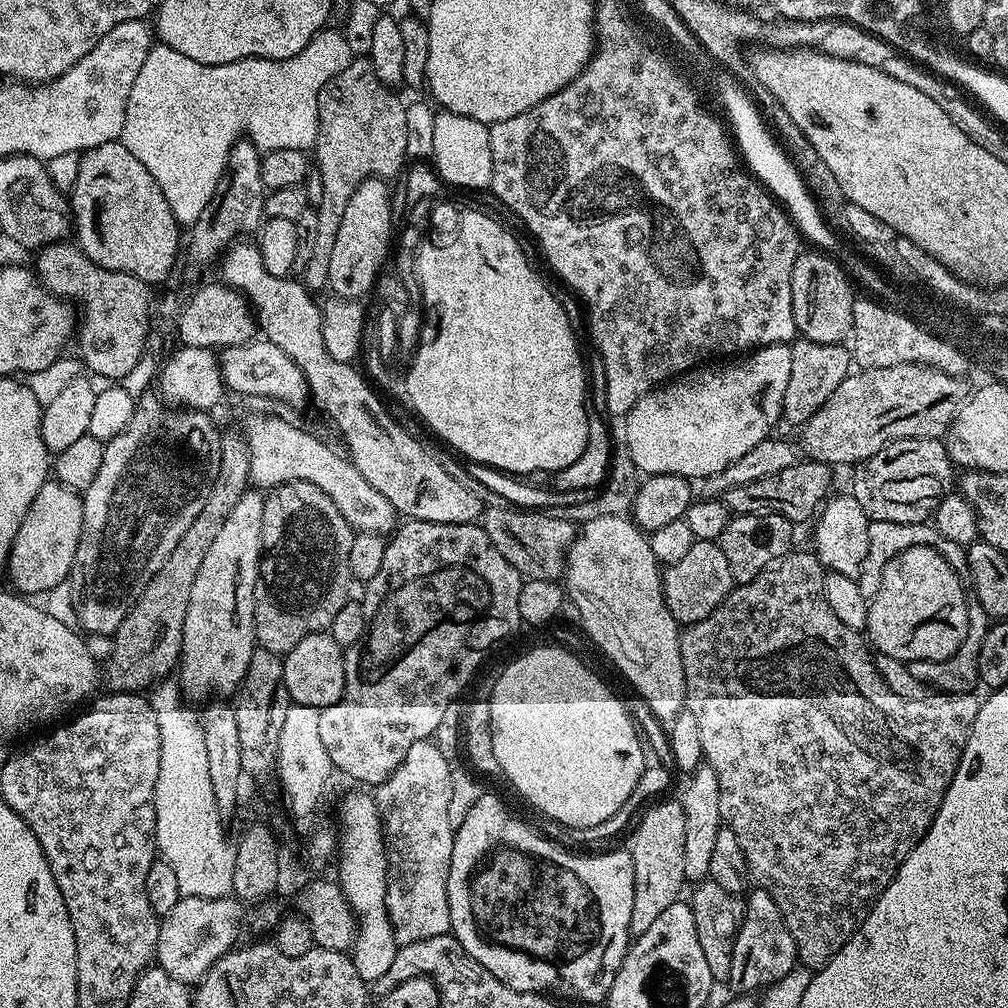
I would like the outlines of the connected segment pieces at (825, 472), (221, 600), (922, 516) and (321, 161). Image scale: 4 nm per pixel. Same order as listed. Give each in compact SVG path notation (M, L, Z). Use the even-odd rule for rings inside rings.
M804 458L799 464L786 466L786 470L778 470L778 474L770 474L770 478L758 478L758 482L746 482L746 486L734 486L724 493L722 499L728 505L729 513L738 516L773 512L793 522L808 519L811 521L833 491L832 472L829 465Z
M247 490L242 494L223 523L222 530L215 535L194 577L182 627L178 663L178 683L185 697L211 697L213 694L231 697L246 678L250 658L256 653L254 606L262 555L264 498L265 493L260 490Z
M943 439L935 440L896 440L887 444L878 454L868 460L863 460L855 469L852 476L850 494L866 510L869 521L881 520L882 522L910 522L911 524L925 523L935 513L942 502L942 498L953 491L954 465L948 456L948 450Z
M354 58L340 74L330 78L318 94L314 168L322 176L324 191L322 204L315 208L318 235L314 251L302 269L302 283L309 290L328 288L330 253L338 239L338 226L342 226L342 214L346 214L350 194L358 190L363 180L389 178L406 162L406 104L392 92L395 91L374 74L371 60Z

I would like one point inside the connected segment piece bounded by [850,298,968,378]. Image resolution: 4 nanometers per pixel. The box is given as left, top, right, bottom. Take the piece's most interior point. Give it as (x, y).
(881, 336)

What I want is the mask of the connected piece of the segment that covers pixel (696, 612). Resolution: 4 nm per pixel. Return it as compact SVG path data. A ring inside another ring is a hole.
M697 540L678 563L667 565L662 572L662 583L666 606L680 626L697 624L709 616L732 593L734 587L726 554L722 554L719 543L710 540Z

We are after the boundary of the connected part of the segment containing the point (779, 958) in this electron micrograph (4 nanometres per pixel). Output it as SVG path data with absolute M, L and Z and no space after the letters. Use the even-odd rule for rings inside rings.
M759 886L753 887L747 893L742 926L734 942L734 958L730 966L731 987L736 987L736 990L744 994L755 993L755 988L767 990L786 978L786 974L793 972L797 966L796 943L790 930L786 930L778 902L774 902L774 898L770 898L766 890Z

